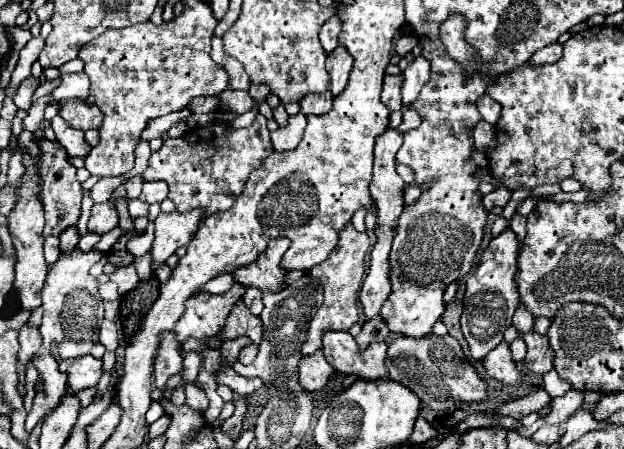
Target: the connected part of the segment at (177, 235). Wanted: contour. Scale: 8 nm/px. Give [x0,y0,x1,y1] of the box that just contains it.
[153,210,205,270]

